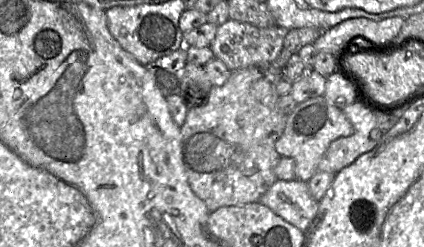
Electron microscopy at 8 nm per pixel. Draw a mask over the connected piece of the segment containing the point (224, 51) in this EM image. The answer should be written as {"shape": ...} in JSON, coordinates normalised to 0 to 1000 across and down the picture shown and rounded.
{"shape":[[[538,77],[512,113],[505,162],[493,186],[507,235],[519,239],[542,287],[599,263],[634,259],[665,202],[679,117],[660,105],[611,113],[583,89]]]}

